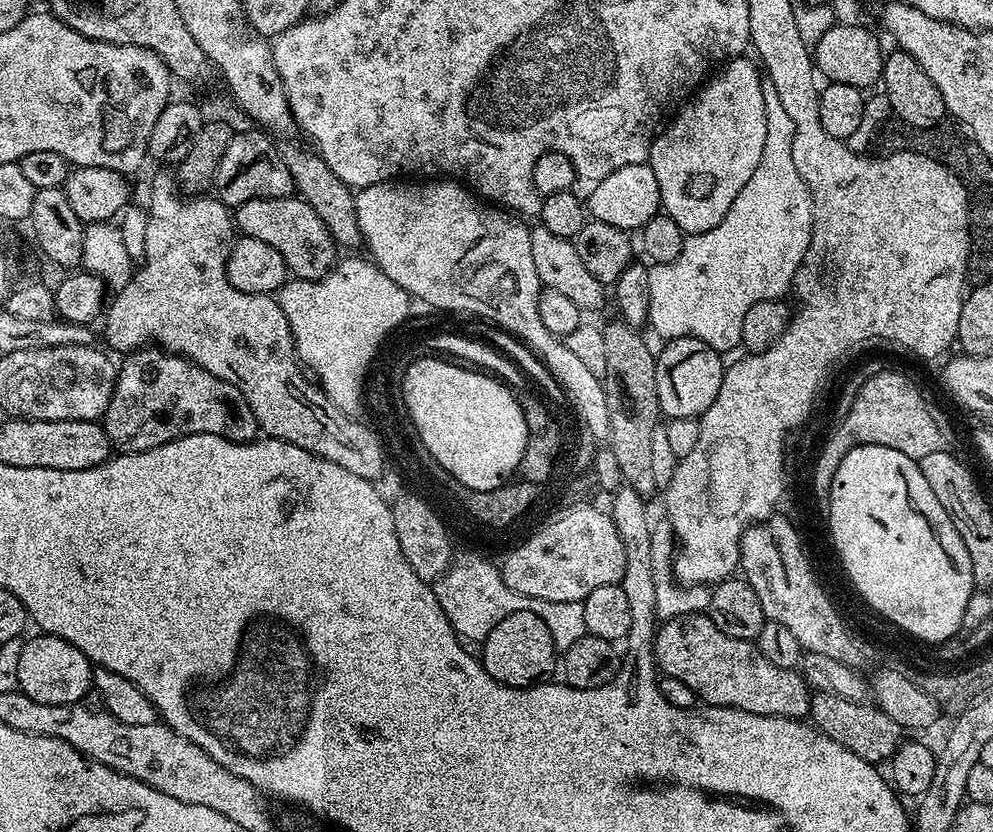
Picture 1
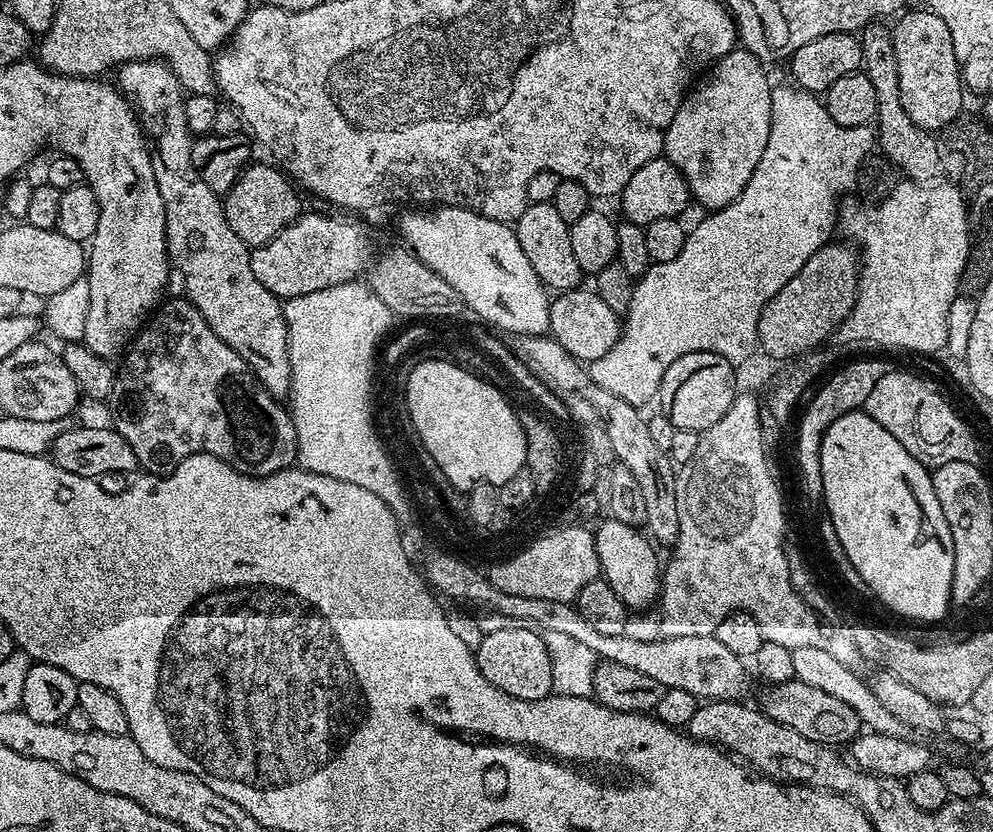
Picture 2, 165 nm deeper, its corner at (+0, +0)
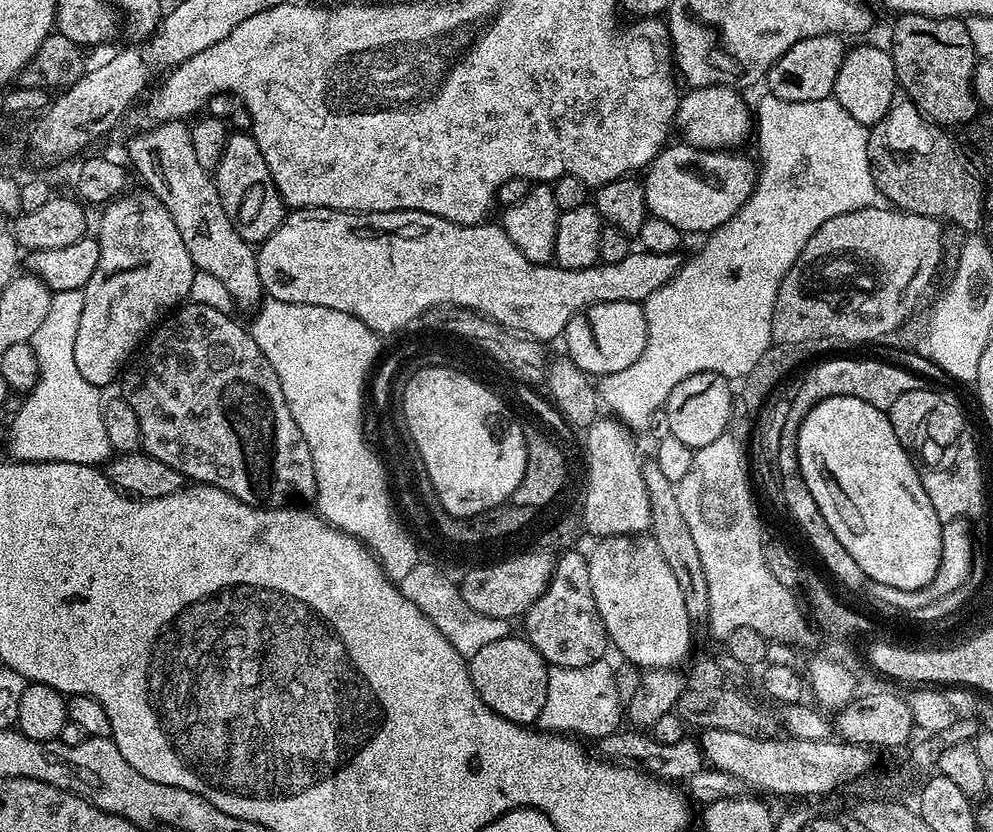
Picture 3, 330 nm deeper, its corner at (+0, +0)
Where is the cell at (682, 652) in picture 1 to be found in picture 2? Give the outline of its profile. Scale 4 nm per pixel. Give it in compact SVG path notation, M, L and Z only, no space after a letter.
M794 679L769 687L767 691L764 704L762 703L762 711L770 718L774 718L774 722L782 722L782 726L790 726L790 730L798 730L798 734L802 734L802 738L810 738L810 742L848 746L861 735L862 725L858 714L854 714L854 710L850 710L846 702L841 702L814 686L806 686L806 682Z

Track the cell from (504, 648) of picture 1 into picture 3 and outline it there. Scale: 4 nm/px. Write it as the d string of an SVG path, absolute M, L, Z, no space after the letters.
M520 634L500 638L468 660L468 673L482 702L502 718L525 726L535 725L542 714L542 706L546 706L549 667L542 654Z

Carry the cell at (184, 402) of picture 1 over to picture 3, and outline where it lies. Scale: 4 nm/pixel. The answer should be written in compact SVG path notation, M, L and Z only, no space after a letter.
M185 303L175 309L147 337L142 351L127 365L119 381L119 384L121 383L119 391L124 400L130 402L134 414L138 414L140 443L143 451L149 456L158 458L158 462L166 462L166 466L178 470L189 481L209 484L218 490L226 490L226 494L238 498L244 504L253 504L255 508L311 505L316 499L316 479L314 462L310 458L310 446L306 446L306 438L302 438L302 430L298 430L298 422L294 422L294 414L290 414L290 406L286 406L286 398L282 394L282 382L278 382L278 374L274 374L274 366L270 366L270 362L266 362L266 354L258 350L258 342L254 342L251 331L245 325L243 328L238 321L231 320L232 318L227 312L214 310L214 306Z

